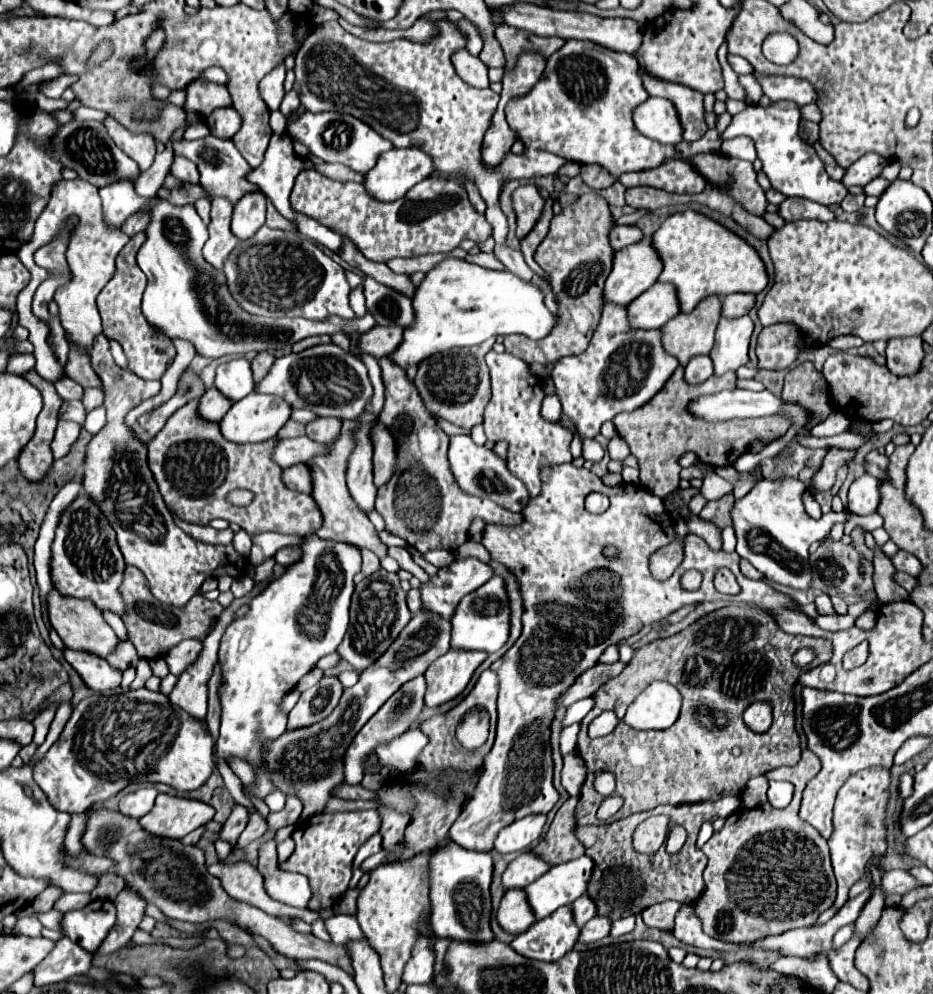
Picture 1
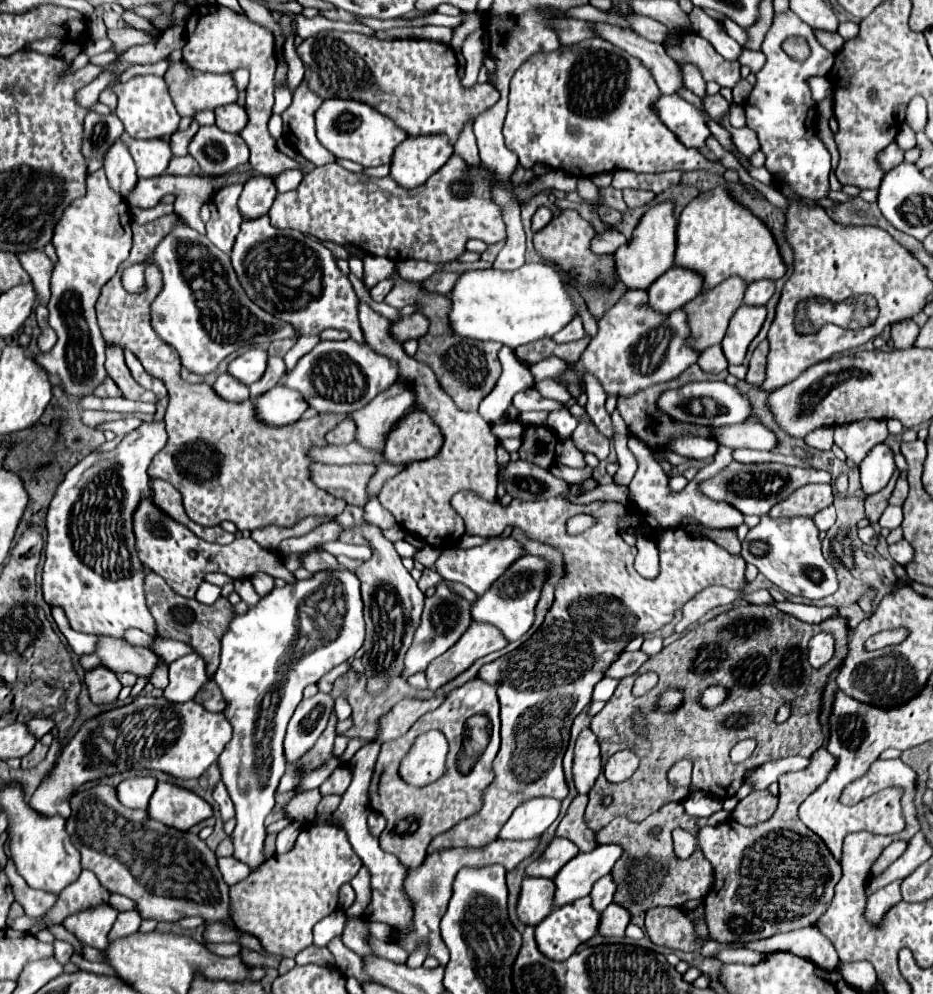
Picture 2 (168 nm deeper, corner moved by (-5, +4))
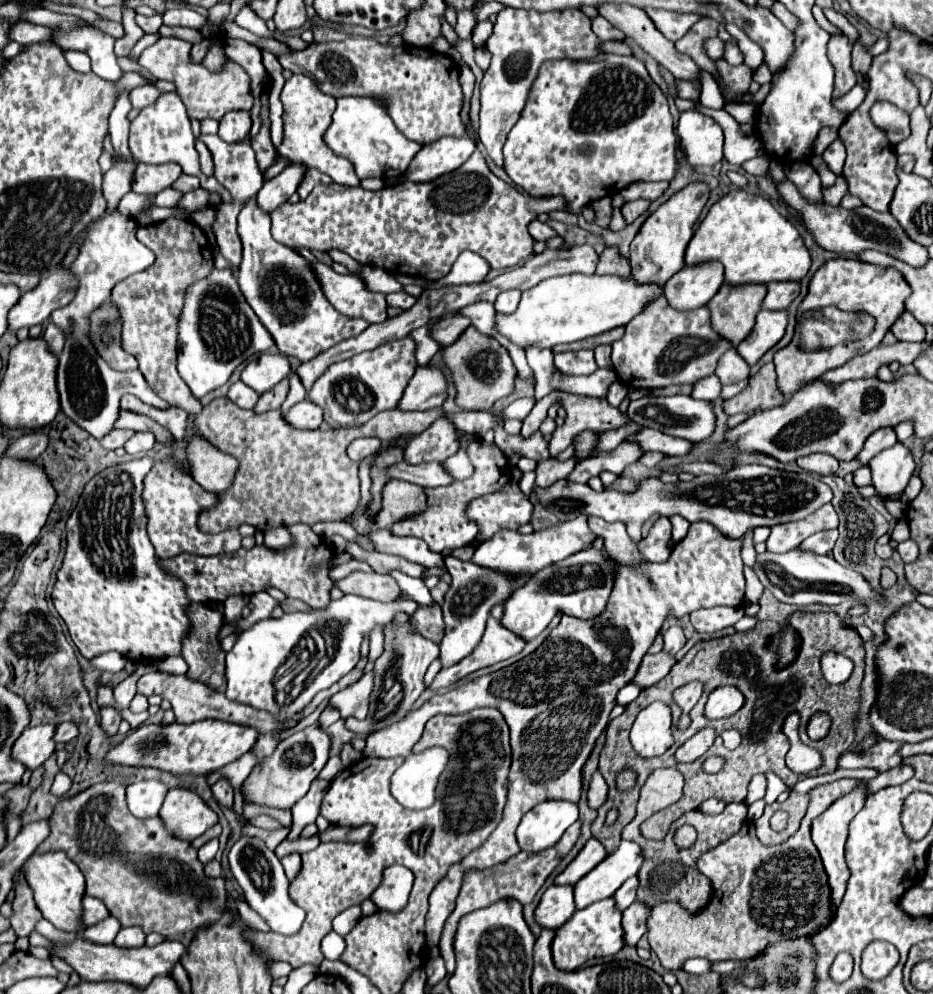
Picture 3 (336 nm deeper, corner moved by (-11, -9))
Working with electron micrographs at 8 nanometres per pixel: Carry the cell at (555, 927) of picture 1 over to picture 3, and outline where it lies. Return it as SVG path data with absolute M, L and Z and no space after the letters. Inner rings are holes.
M612 898L596 902L584 910L576 910L574 916L556 930L556 936L552 940L552 956L554 956L556 968L564 972L572 972L580 968L586 960L616 954L624 946L620 916L622 912L616 910Z

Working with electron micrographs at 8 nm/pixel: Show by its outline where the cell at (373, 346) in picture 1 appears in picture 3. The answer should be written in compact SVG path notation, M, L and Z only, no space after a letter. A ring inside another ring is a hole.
M454 316L454 318L444 318L438 324L434 324L434 328L430 330L430 336L440 344L440 346L448 346L452 342L456 342L456 338L460 336L460 332L464 332L464 328L470 326L470 320L464 316Z

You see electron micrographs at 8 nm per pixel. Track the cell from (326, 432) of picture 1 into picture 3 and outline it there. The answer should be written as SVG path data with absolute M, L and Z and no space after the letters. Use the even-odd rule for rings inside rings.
M356 438L356 440L348 446L346 452L348 452L348 456L350 456L354 462L360 462L362 458L370 456L372 452L376 452L380 446L382 446L382 442L376 440L376 438Z

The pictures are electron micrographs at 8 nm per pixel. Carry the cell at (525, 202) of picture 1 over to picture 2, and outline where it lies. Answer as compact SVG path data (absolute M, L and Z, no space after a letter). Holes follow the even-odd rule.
M540 207L540 209L534 213L534 217L532 217L532 231L534 231L534 233L540 231L542 227L546 227L546 225L550 223L550 219L552 219L552 211L546 209L546 207Z

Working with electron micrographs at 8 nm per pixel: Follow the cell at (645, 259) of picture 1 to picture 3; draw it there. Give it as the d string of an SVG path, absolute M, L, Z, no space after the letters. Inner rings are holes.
M694 182L684 190L676 192L668 202L664 202L656 212L648 216L640 232L630 244L630 266L632 278L638 284L658 284L664 286L678 270L684 268L684 252L694 234L694 222L708 200L710 188L702 182Z

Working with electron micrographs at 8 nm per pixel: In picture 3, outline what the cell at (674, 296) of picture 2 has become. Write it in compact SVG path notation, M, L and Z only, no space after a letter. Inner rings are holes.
M698 264L684 266L676 272L676 276L664 284L662 292L674 310L688 312L706 306L722 284L724 268L720 268L720 264Z

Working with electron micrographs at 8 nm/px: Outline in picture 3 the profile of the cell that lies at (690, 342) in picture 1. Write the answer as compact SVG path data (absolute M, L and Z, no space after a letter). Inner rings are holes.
M752 284L752 288L720 288L706 304L712 330L728 340L732 348L738 346L752 330L764 294L764 284Z

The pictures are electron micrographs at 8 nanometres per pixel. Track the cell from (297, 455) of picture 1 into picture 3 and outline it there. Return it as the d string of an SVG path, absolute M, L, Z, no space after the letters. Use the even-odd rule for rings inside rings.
M400 462L400 464L392 464L386 468L388 476L392 478L398 478L398 480L406 480L406 482L412 482L412 484L418 484L418 486L446 486L452 482L452 478L444 472L442 464L438 462L426 462L426 464L406 464L406 462Z

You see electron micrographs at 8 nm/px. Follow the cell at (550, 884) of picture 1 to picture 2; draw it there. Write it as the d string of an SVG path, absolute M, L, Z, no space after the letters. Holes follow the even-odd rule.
M608 843L598 845L594 851L582 853L568 861L566 867L562 867L560 873L554 877L554 909L590 895L592 885L612 871L618 855L622 855L622 845Z

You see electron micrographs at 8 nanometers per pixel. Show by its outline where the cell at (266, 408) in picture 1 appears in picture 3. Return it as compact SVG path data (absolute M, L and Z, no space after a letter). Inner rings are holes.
M302 400L284 414L284 420L300 430L316 430L322 424L322 412L310 400Z

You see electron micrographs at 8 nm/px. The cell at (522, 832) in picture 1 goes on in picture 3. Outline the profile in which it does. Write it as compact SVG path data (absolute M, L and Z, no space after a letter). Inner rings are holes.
M548 800L532 808L516 830L516 840L524 852L540 852L560 840L564 830L578 820L578 806L562 800Z

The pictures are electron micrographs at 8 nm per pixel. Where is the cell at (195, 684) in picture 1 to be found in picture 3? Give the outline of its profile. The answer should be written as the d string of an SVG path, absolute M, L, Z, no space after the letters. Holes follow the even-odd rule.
M170 656L170 658L164 658L160 662L158 670L168 672L168 674L186 674L188 672L188 664L184 662L182 656Z

